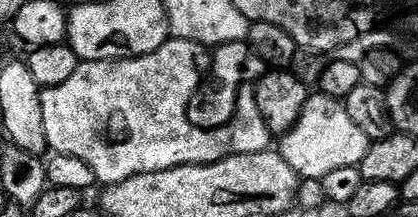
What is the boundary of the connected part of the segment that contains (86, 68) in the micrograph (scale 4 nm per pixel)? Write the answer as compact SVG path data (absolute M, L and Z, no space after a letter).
M171 36L158 48L154 48L154 52L146 52L142 56L107 58L93 62L81 60L78 68L74 68L64 83L41 89L42 121L46 127L48 150L86 160L96 179L104 184L126 180L136 173L188 163L214 162L228 155L264 150L269 145L270 135L264 118L258 112L256 91L251 85L240 87L236 112L230 123L217 129L200 129L190 125L186 108L207 71L209 61L210 54L204 43Z

